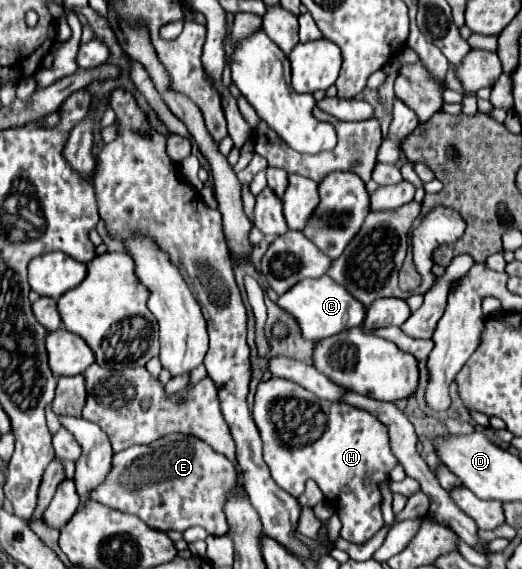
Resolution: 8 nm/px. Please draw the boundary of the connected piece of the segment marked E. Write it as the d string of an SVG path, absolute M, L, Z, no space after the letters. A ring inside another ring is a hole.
M169 434L149 446L131 446L113 454L107 478L89 492L91 500L139 516L153 530L205 528L211 536L229 532L223 504L237 482L235 466L195 436Z

